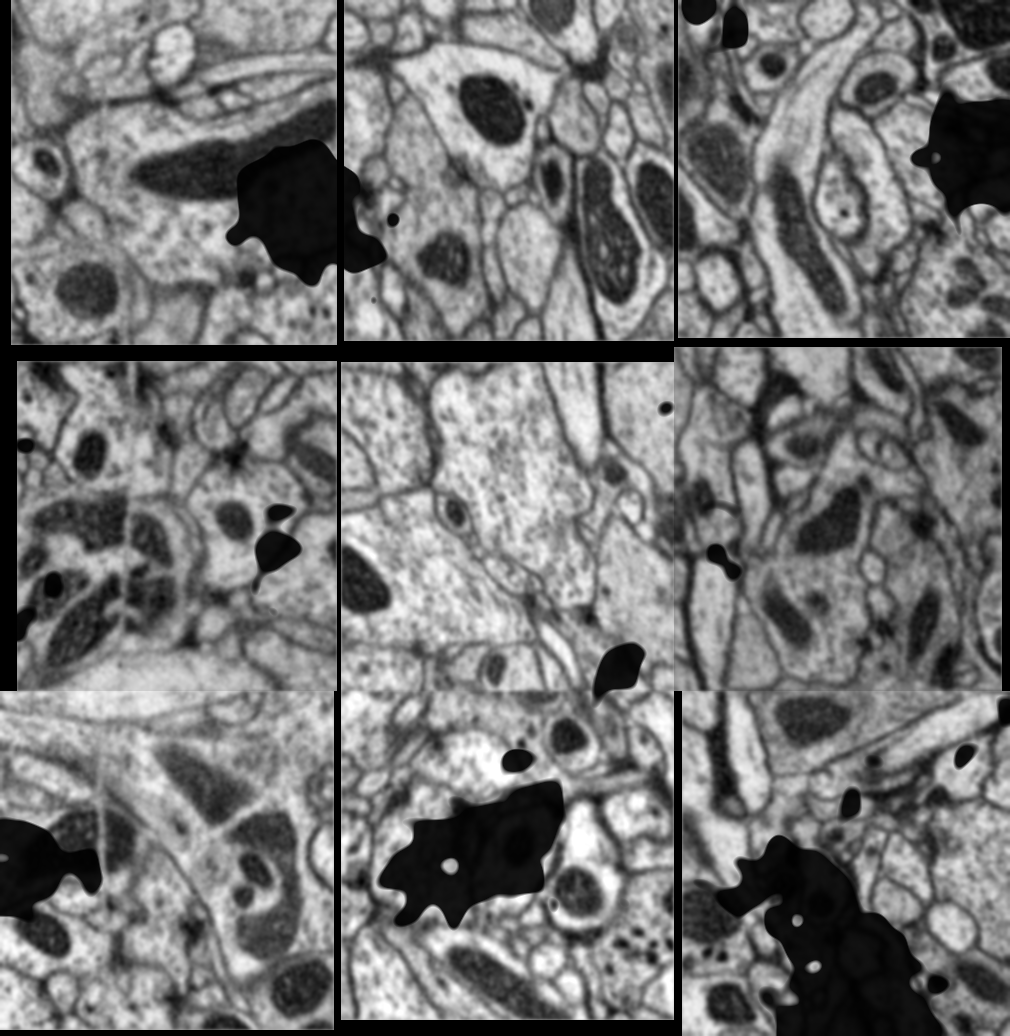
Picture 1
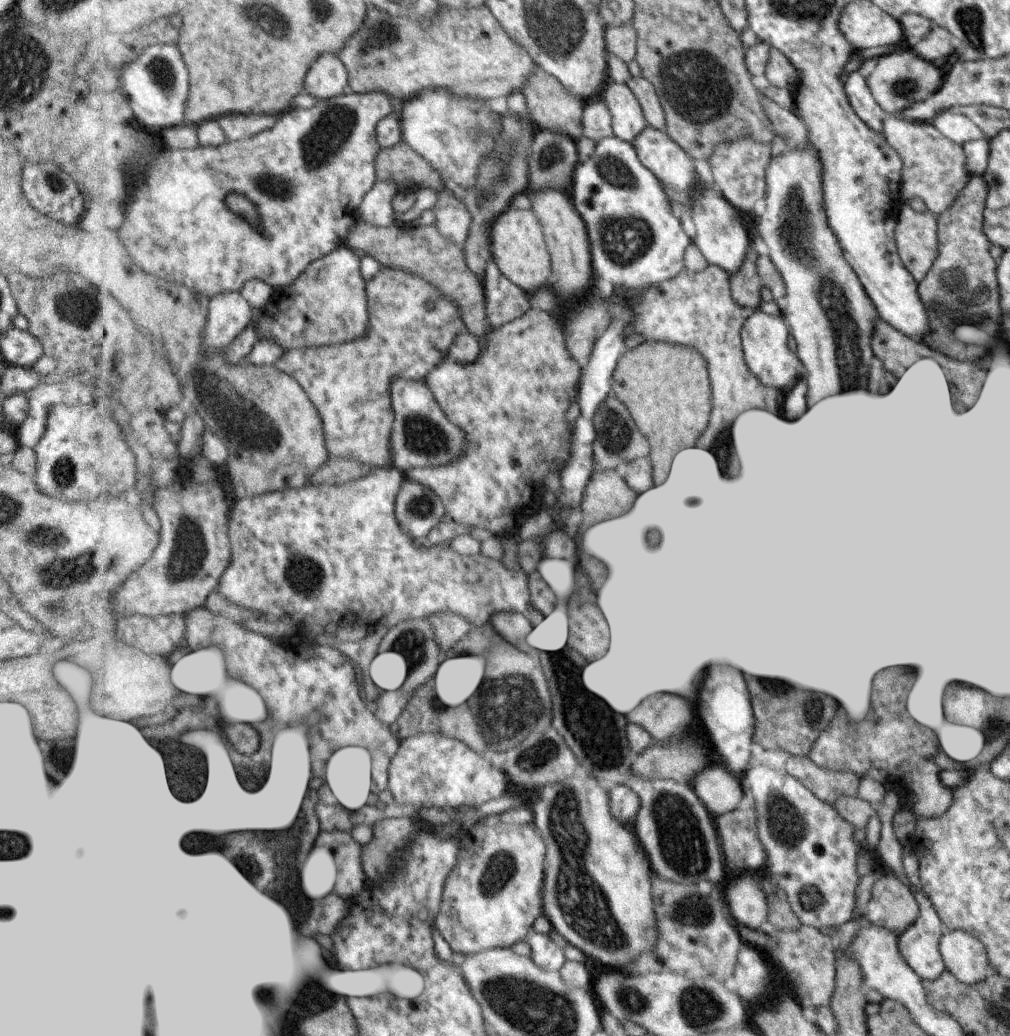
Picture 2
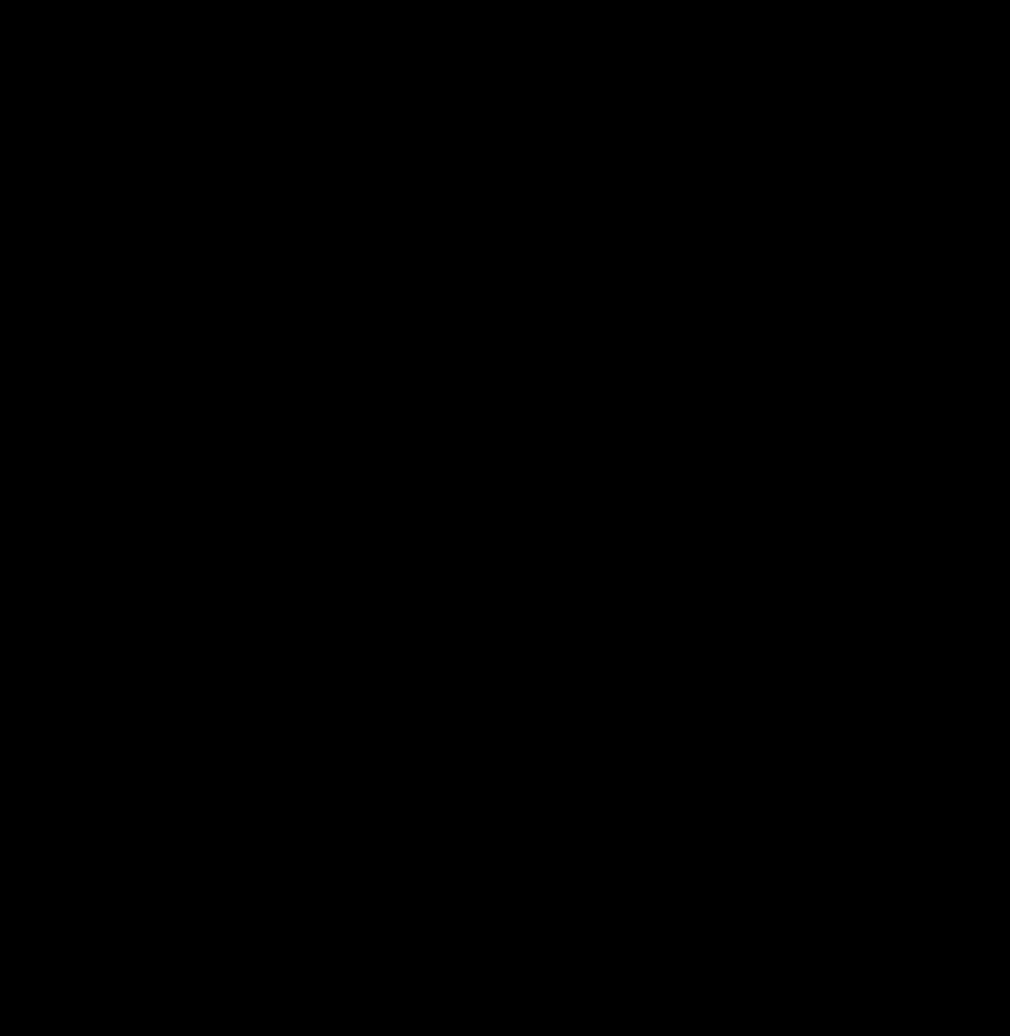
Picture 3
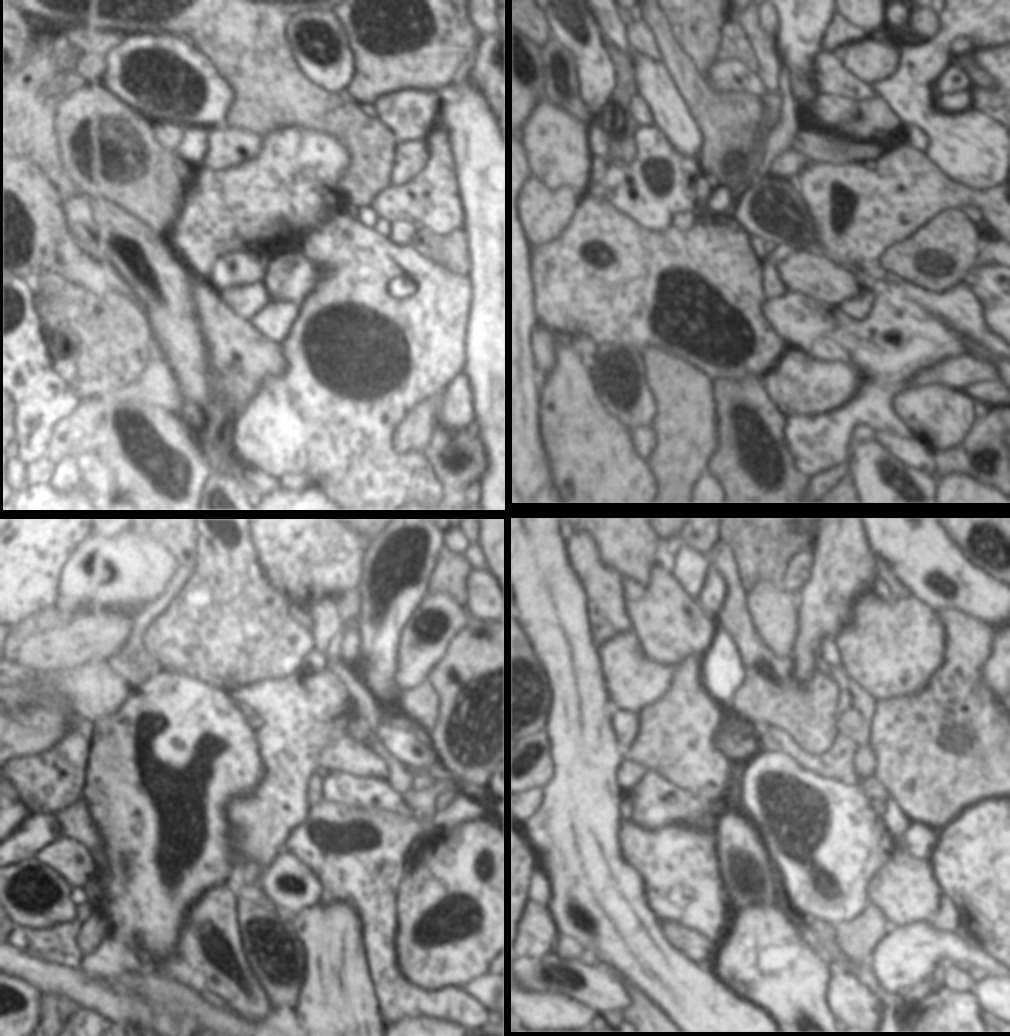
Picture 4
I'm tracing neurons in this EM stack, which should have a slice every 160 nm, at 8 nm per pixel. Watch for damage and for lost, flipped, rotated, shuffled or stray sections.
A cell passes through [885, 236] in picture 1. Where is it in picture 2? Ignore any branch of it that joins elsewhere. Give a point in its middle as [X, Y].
[857, 89]

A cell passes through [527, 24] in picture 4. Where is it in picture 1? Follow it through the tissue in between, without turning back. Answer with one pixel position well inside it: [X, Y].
[574, 122]

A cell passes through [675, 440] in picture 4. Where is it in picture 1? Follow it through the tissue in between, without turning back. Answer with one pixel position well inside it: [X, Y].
[654, 411]

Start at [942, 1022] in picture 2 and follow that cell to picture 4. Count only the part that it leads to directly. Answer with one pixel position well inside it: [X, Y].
[911, 953]

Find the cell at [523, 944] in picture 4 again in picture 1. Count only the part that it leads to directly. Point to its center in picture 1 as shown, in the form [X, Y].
[549, 961]

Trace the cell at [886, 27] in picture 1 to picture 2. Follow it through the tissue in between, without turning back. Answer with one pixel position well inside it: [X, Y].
[938, 44]

